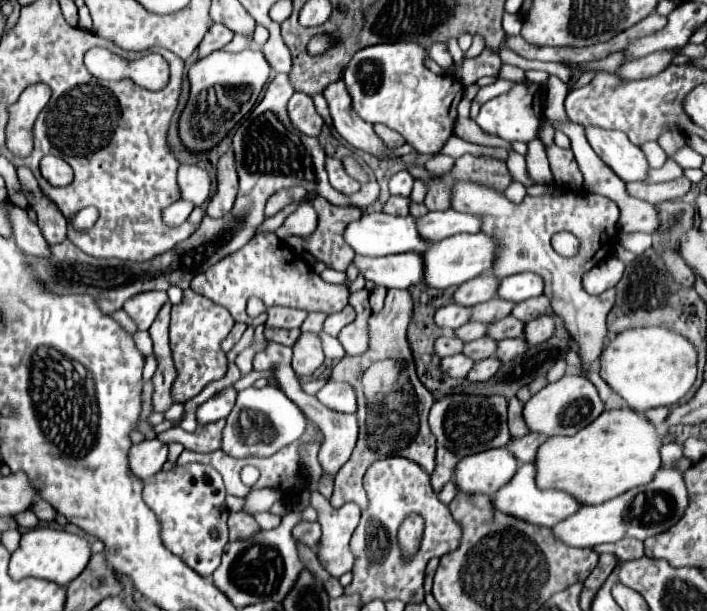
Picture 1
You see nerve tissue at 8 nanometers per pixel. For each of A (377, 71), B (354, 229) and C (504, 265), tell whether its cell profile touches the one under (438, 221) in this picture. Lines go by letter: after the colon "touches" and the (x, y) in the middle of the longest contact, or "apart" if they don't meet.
A: apart
B: touches (420, 234)
C: touches (469, 214)

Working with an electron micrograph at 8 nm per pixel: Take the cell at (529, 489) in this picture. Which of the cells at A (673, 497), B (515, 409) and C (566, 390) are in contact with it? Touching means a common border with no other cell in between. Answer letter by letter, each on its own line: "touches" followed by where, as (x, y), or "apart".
A: touches (567, 517)
B: apart
C: apart

